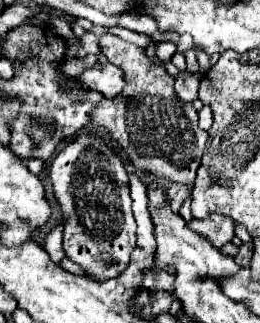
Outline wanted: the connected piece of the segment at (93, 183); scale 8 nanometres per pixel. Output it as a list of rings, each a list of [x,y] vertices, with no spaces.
[[[82,135],[64,145],[50,165],[50,179],[54,197],[66,217],[66,257],[90,279],[112,279],[128,267],[136,243],[136,221],[132,217],[126,167],[116,151],[100,137]]]

